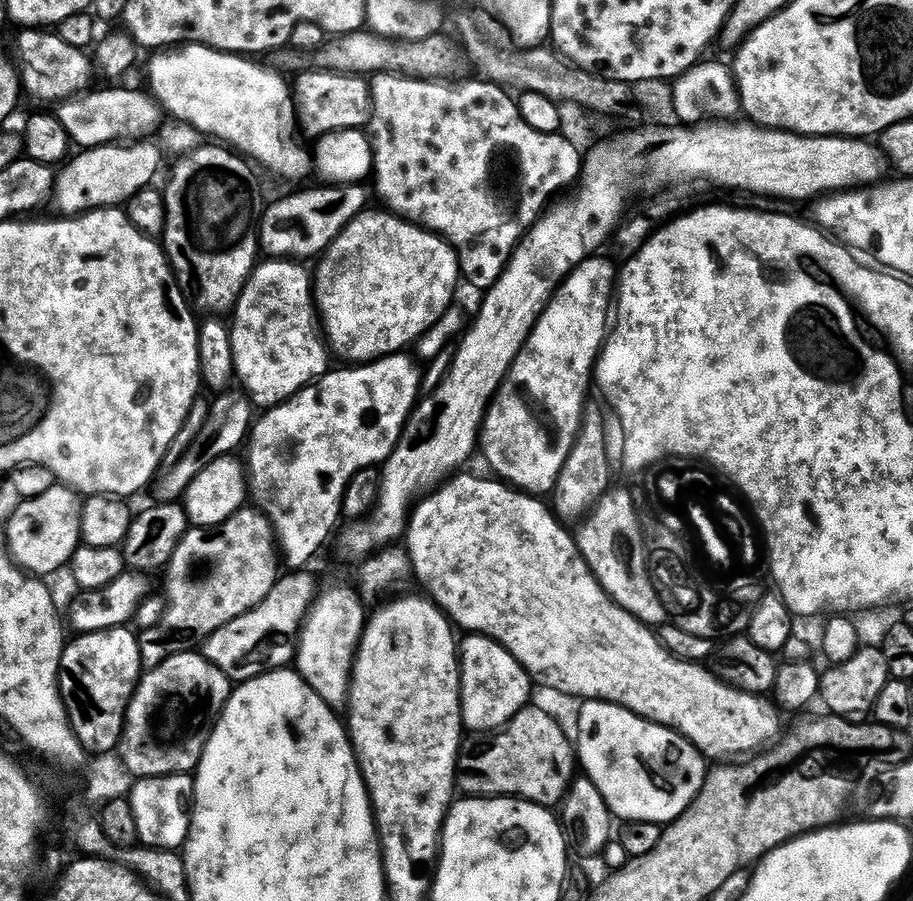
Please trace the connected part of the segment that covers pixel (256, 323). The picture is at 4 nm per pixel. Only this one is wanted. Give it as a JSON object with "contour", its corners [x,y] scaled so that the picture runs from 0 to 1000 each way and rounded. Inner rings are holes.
{"contour":[[[320,286],[281,292],[258,335],[258,352],[252,355],[257,421],[285,455],[311,448],[361,411],[361,387],[348,363],[344,306],[329,293]]]}

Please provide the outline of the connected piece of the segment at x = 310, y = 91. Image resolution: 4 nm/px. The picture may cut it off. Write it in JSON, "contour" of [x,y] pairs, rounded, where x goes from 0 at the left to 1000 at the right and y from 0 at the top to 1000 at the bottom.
{"contour":[[[333,80],[322,89],[326,138],[334,152],[349,153],[375,144],[399,144],[407,137],[407,94],[398,83],[372,80]]]}

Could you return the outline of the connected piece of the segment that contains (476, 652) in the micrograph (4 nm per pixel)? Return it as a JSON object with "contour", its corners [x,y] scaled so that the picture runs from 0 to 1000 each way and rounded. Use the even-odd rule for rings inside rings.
{"contour":[[[513,704],[503,711],[504,716],[504,782],[508,792],[508,807],[514,814],[535,812],[542,815],[552,808],[564,797],[571,788],[579,785],[585,765],[584,751],[545,713],[541,713],[536,706],[522,706]]]}

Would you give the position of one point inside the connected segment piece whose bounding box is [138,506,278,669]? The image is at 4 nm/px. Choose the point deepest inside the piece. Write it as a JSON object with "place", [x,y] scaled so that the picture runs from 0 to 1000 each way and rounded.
{"place":[238,637]}

